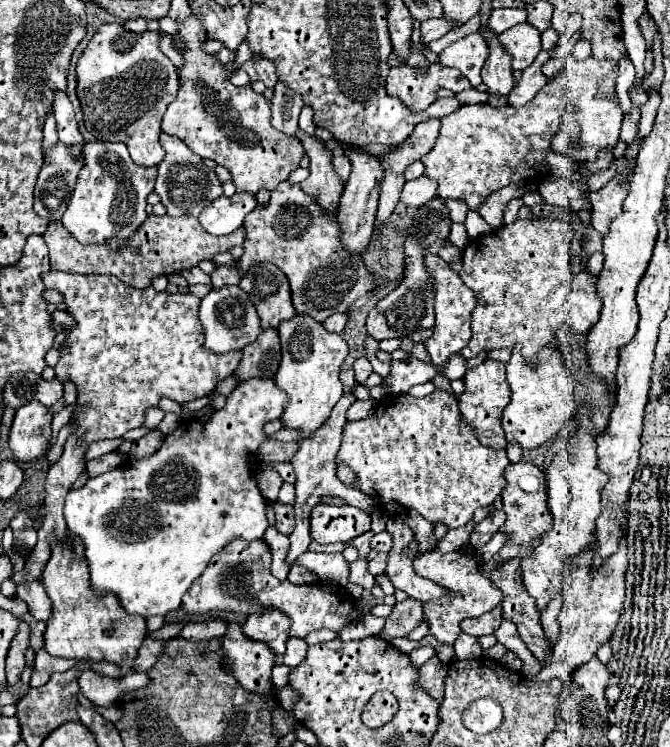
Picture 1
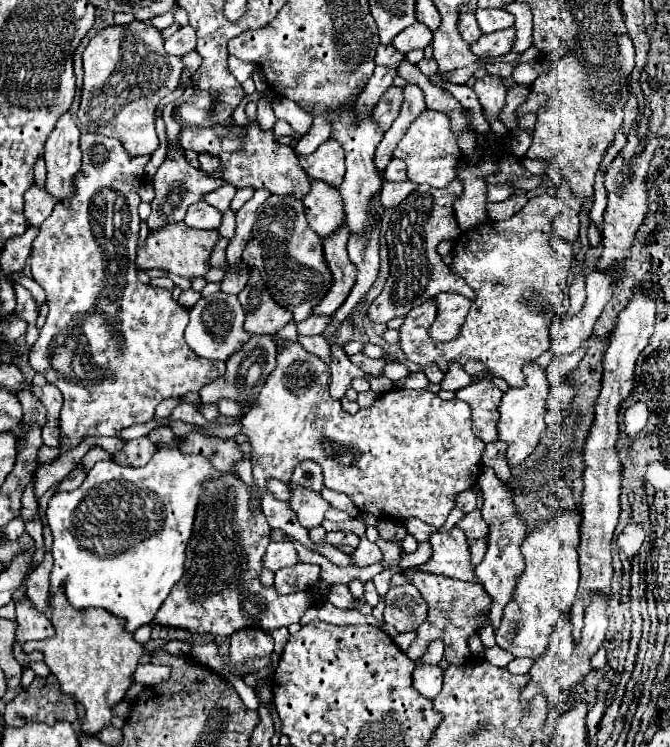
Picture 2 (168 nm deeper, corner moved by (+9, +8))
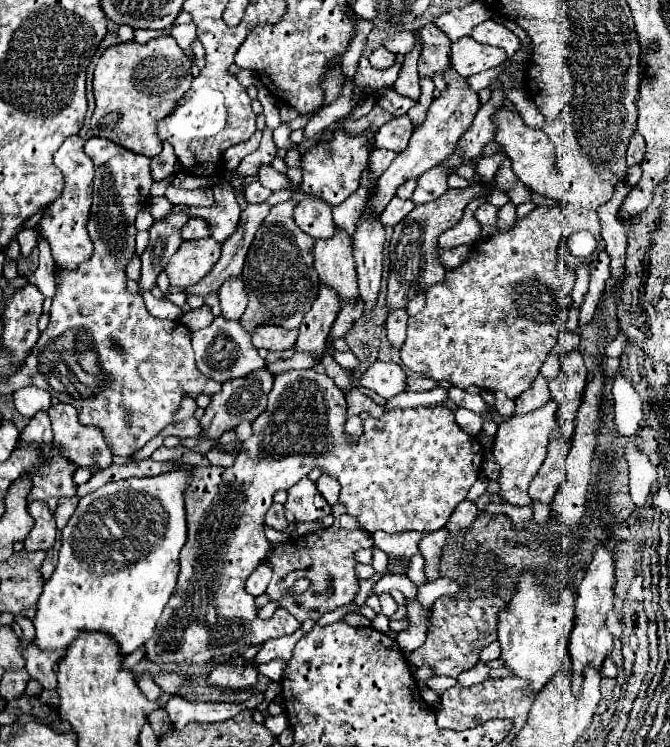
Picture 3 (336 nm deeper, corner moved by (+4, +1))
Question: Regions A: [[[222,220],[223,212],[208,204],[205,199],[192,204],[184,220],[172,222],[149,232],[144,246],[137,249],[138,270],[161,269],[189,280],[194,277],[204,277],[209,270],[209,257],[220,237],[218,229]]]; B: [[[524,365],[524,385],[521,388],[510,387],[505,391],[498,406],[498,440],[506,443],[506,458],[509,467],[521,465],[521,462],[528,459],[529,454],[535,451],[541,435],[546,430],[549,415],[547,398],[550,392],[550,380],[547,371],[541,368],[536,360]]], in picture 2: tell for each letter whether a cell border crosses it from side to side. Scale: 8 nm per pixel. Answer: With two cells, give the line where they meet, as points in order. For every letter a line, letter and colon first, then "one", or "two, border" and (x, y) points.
A: two, border (181, 221), (191, 227), (217, 229)
B: one

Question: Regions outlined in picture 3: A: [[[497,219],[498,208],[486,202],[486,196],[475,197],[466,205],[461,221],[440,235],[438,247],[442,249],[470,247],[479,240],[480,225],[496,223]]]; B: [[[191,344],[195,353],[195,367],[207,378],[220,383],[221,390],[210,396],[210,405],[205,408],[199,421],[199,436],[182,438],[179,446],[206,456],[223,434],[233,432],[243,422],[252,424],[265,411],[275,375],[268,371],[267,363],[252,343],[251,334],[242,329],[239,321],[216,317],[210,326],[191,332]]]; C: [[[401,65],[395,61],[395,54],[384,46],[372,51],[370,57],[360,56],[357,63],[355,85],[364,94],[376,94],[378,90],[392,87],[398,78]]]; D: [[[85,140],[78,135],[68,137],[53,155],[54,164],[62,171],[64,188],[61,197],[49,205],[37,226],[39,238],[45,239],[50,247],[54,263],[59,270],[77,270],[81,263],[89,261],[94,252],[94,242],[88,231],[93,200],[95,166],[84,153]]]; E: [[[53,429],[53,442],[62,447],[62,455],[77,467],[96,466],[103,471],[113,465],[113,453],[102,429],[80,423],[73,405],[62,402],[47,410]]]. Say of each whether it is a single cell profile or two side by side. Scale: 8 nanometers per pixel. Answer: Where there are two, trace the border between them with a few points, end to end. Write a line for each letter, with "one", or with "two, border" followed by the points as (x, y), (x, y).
A: two, border (485, 202), (473, 213), (473, 216), (480, 224)
B: two, border (266, 368), (257, 369), (244, 377), (220, 383)
C: two, border (368, 57), (369, 62), (376, 68), (387, 68), (396, 63)
D: one
E: one

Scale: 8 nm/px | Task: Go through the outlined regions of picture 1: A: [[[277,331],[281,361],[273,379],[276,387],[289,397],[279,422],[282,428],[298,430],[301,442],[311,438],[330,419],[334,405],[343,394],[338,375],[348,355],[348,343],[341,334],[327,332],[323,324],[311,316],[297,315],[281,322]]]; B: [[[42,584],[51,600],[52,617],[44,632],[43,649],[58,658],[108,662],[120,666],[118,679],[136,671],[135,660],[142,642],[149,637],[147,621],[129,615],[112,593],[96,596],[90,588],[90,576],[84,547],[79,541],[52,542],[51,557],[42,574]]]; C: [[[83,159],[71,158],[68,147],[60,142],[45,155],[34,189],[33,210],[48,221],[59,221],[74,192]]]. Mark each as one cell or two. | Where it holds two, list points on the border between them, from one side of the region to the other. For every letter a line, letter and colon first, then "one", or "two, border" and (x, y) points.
A: one
B: one
C: one

